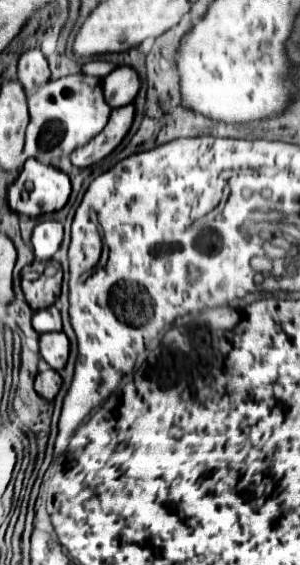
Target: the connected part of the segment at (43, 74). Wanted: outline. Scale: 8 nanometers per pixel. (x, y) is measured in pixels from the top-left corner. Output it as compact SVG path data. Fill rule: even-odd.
M29 49L19 59L19 83L25 91L41 87L51 79L51 71L47 59L39 49Z

